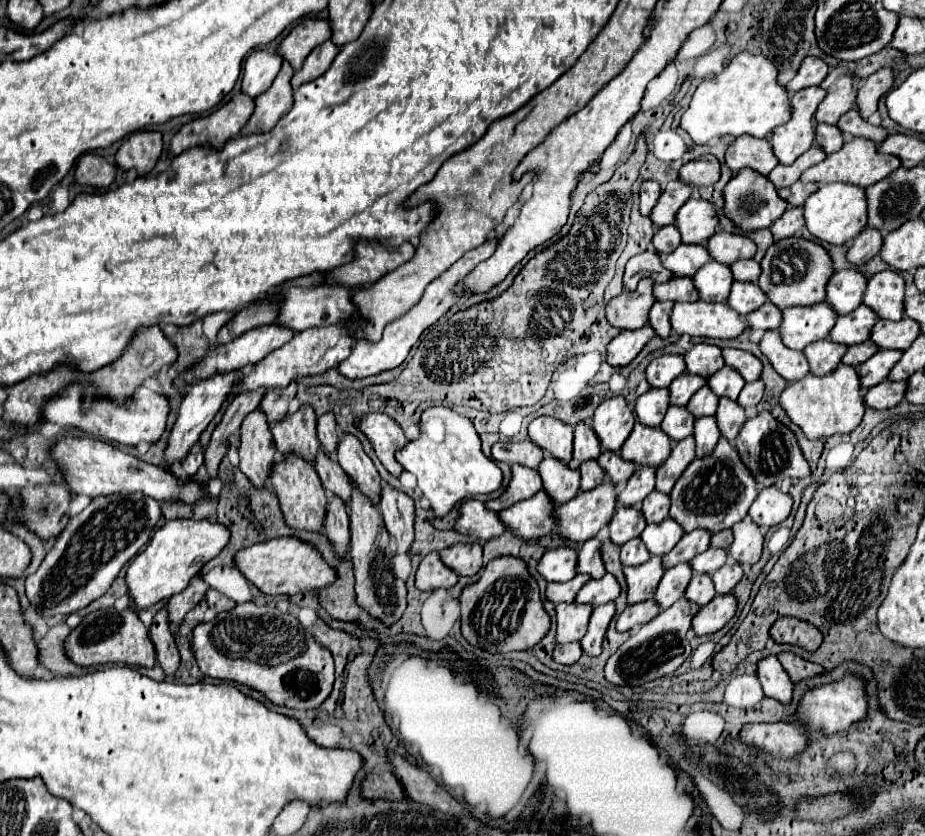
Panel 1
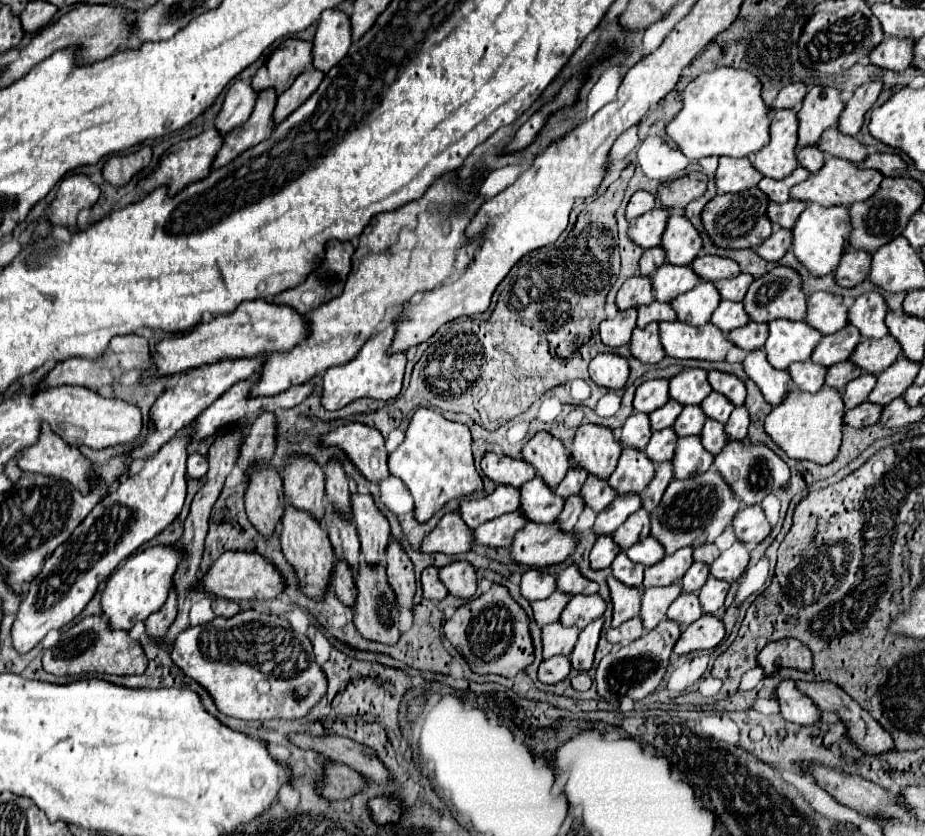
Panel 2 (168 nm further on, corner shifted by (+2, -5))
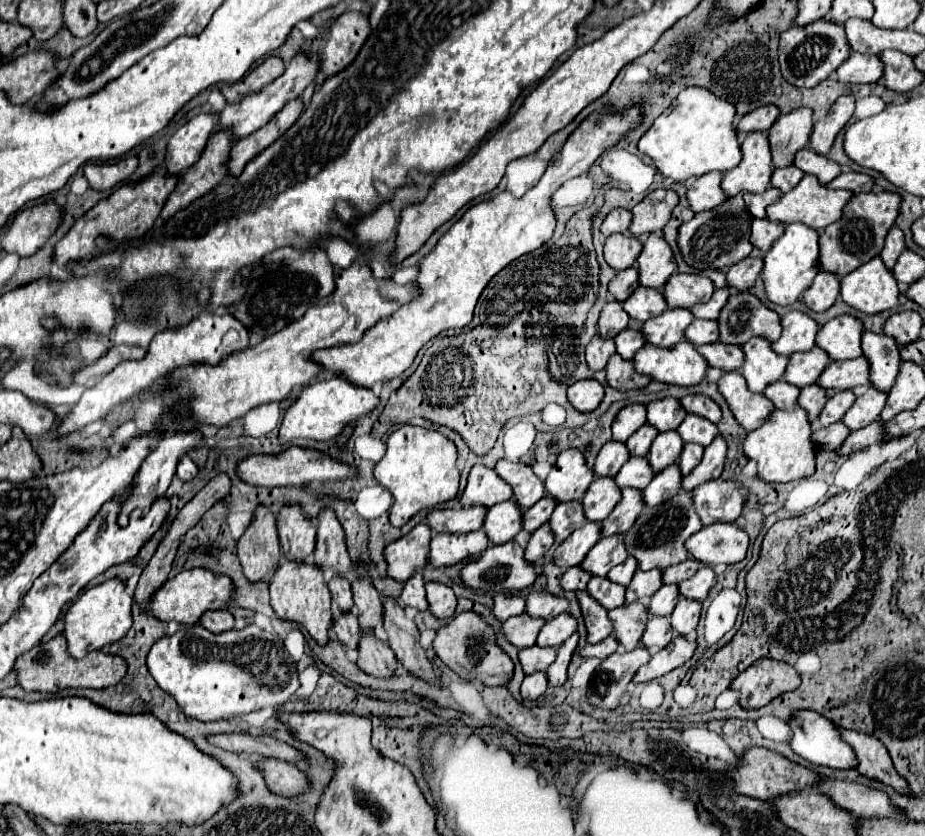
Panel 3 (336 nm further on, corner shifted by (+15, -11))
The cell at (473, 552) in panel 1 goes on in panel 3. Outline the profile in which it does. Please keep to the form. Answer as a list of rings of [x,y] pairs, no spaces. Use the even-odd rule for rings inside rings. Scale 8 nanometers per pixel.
[[[425,583],[427,599],[429,599],[429,611],[435,617],[453,617],[457,607],[457,597],[453,595],[451,587],[443,583]]]

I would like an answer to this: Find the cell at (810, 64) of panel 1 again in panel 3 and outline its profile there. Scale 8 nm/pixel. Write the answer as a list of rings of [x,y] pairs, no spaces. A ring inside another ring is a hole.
[[[763,105],[755,111],[747,113],[735,127],[737,133],[753,133],[753,131],[767,131],[773,121],[779,117],[779,109],[775,105]]]

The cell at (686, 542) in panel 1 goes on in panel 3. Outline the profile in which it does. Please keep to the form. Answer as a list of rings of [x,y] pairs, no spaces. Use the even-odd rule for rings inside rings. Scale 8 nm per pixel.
[[[637,569],[631,583],[625,589],[625,605],[635,603],[635,601],[645,601],[651,599],[653,593],[661,587],[661,569],[651,569],[651,571],[641,571]]]

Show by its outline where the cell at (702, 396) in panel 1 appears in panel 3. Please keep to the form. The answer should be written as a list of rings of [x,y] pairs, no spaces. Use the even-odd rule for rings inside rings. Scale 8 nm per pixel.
[[[677,431],[659,433],[647,455],[649,465],[653,467],[653,473],[661,473],[665,467],[673,465],[681,455],[681,447],[683,447],[683,441],[677,435]]]

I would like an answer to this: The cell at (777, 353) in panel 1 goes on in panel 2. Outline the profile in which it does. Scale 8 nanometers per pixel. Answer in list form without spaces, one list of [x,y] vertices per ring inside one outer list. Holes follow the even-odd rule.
[[[764,349],[748,353],[748,357],[744,359],[744,369],[750,375],[750,379],[760,387],[764,399],[772,405],[778,405],[794,385],[786,369],[774,369],[770,361],[766,361]]]

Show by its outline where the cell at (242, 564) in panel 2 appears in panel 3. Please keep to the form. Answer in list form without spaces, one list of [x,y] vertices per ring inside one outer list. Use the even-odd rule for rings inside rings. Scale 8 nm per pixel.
[[[191,569],[167,579],[167,583],[163,583],[157,589],[157,595],[153,595],[153,599],[149,601],[147,613],[163,623],[177,621],[181,625],[195,625],[205,611],[223,609],[225,603],[231,599],[231,595],[233,595],[233,585],[227,577],[215,577],[207,569]]]

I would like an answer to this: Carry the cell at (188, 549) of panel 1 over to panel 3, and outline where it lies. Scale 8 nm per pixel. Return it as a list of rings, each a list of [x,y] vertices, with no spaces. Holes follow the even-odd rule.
[[[119,579],[105,581],[87,589],[63,615],[63,635],[67,639],[67,651],[71,657],[81,659],[89,651],[97,651],[105,645],[119,641],[131,627],[131,597],[125,591],[125,583]]]

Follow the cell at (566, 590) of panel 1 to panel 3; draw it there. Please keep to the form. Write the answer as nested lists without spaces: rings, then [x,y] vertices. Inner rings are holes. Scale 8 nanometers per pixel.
[[[517,615],[517,617],[511,617],[503,623],[503,637],[519,647],[519,649],[525,649],[525,647],[531,647],[535,645],[535,639],[537,639],[537,633],[541,631],[543,627],[543,619],[531,619],[529,615]]]

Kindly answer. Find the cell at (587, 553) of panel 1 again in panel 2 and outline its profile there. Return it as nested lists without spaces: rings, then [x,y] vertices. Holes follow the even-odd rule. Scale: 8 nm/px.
[[[572,563],[570,567],[566,567],[560,577],[558,577],[558,591],[564,591],[564,593],[570,593],[570,595],[578,595],[578,593],[584,593],[584,595],[590,595],[590,593],[596,593],[598,591],[598,583],[586,579],[578,565]]]

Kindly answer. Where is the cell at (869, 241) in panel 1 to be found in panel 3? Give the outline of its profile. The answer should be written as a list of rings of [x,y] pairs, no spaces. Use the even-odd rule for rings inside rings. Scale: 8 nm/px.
[[[819,271],[811,287],[803,293],[803,301],[811,311],[821,313],[835,303],[837,295],[839,295],[839,277],[833,273]]]

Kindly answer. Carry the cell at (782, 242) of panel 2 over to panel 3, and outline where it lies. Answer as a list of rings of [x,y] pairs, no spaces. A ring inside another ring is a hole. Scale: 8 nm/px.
[[[747,257],[741,263],[729,267],[725,279],[727,279],[727,287],[735,289],[735,291],[747,291],[753,287],[755,279],[759,277],[763,269],[763,261],[755,259],[755,257]]]

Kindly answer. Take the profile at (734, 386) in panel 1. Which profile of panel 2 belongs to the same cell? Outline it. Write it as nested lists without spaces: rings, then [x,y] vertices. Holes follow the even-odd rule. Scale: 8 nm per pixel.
[[[710,393],[704,401],[702,401],[702,409],[706,413],[706,417],[712,417],[720,423],[726,423],[734,405],[730,405],[730,401],[726,401],[726,397],[722,397],[722,393]]]

